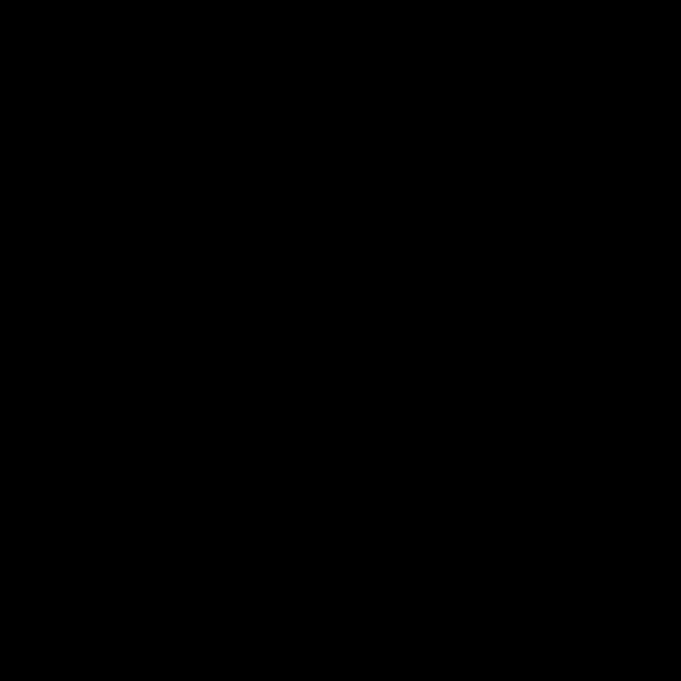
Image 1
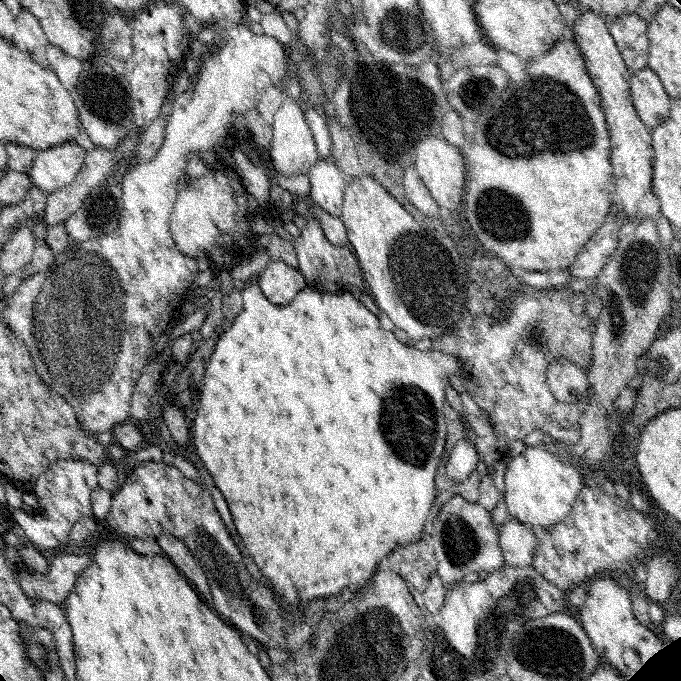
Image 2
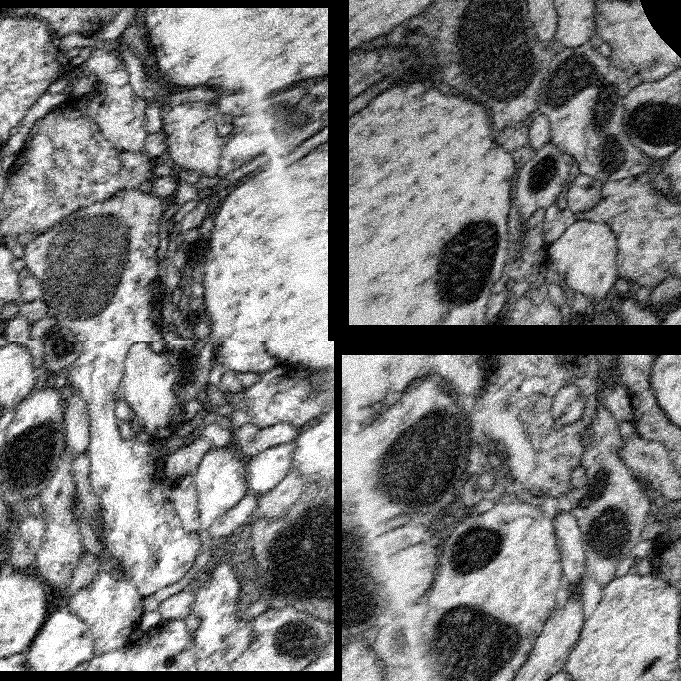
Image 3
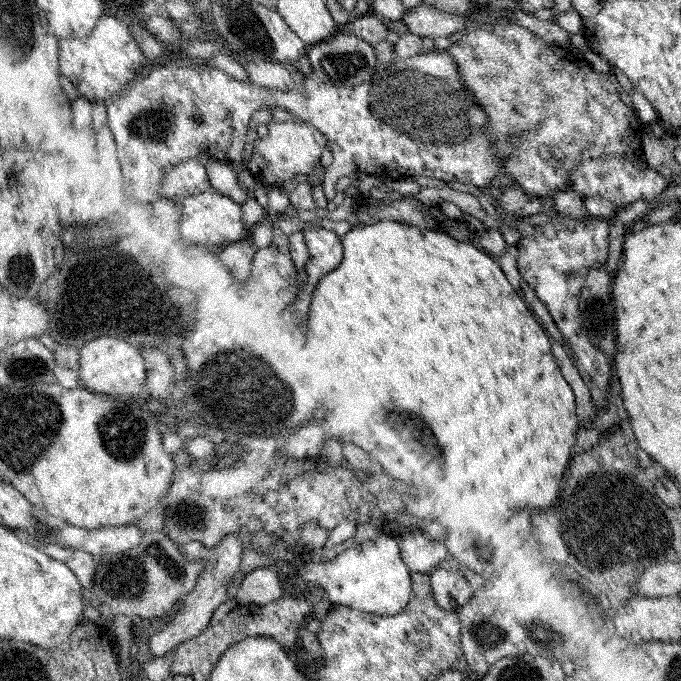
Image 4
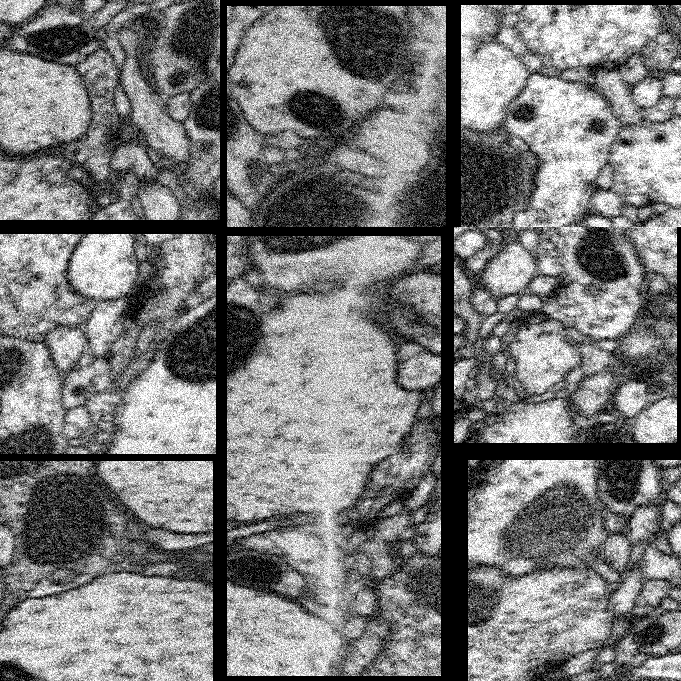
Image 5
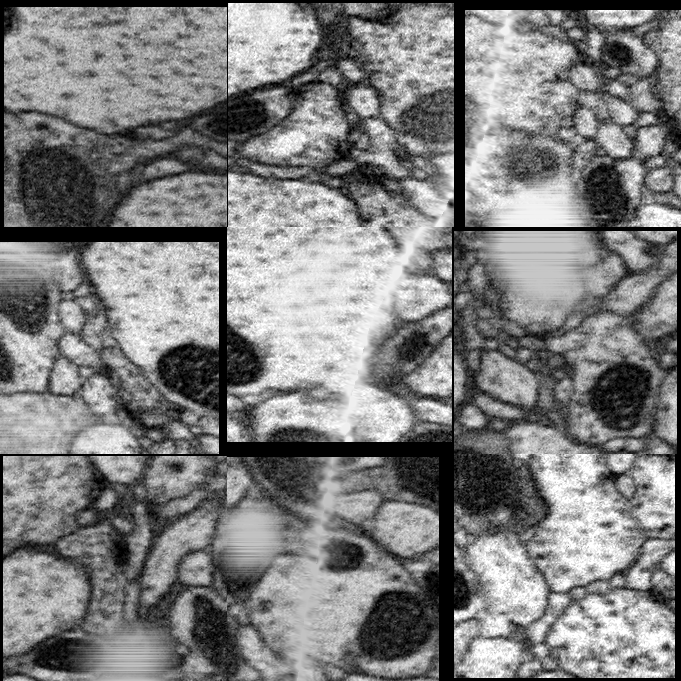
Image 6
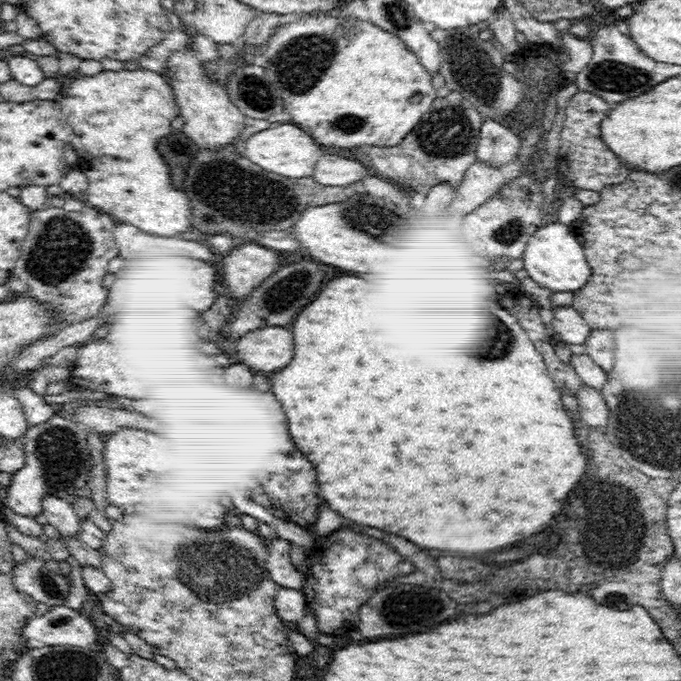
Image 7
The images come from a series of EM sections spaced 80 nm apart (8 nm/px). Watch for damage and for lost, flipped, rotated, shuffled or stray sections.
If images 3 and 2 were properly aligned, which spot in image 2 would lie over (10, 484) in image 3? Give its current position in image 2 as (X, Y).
(98, 76)

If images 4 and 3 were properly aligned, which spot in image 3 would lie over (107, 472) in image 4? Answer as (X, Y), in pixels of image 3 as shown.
(511, 559)

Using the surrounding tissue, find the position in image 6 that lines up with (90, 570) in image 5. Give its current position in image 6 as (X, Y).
(77, 136)

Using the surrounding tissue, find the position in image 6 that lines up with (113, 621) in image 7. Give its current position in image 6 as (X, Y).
(561, 35)

